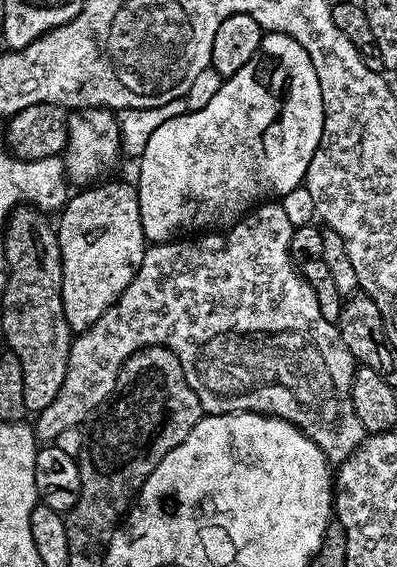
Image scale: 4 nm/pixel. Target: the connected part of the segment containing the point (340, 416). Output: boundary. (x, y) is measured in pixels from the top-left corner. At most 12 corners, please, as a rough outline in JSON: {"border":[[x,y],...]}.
{"border":[[280,201],[150,245],[69,349],[49,444],[165,346],[205,414],[367,437]]}

